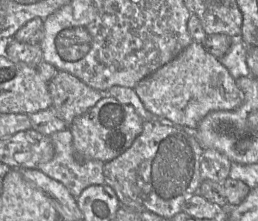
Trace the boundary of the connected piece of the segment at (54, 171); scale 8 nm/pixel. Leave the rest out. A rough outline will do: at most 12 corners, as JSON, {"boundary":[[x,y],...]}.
{"boundary":[[69,128],[50,135],[38,170],[76,199],[105,184],[104,162],[78,160]]}

